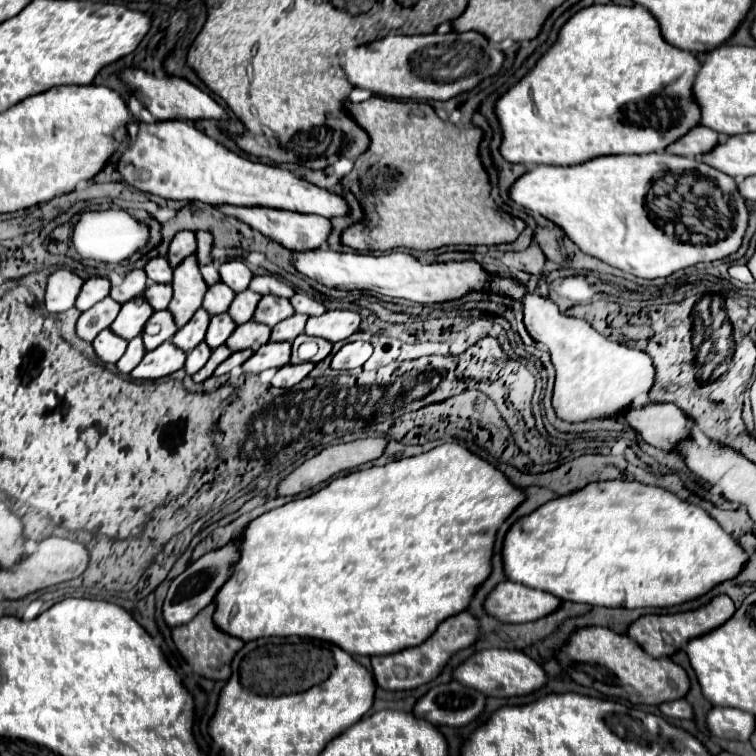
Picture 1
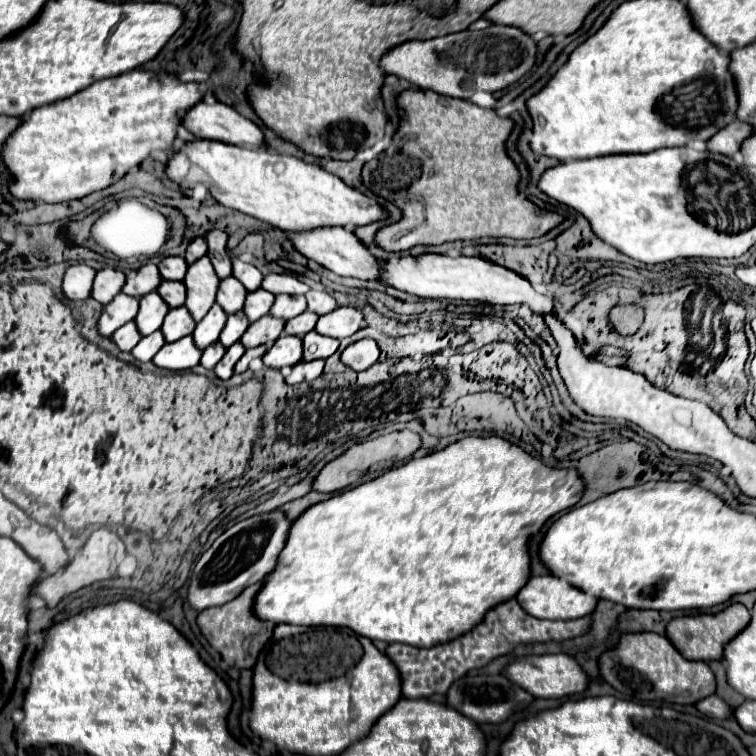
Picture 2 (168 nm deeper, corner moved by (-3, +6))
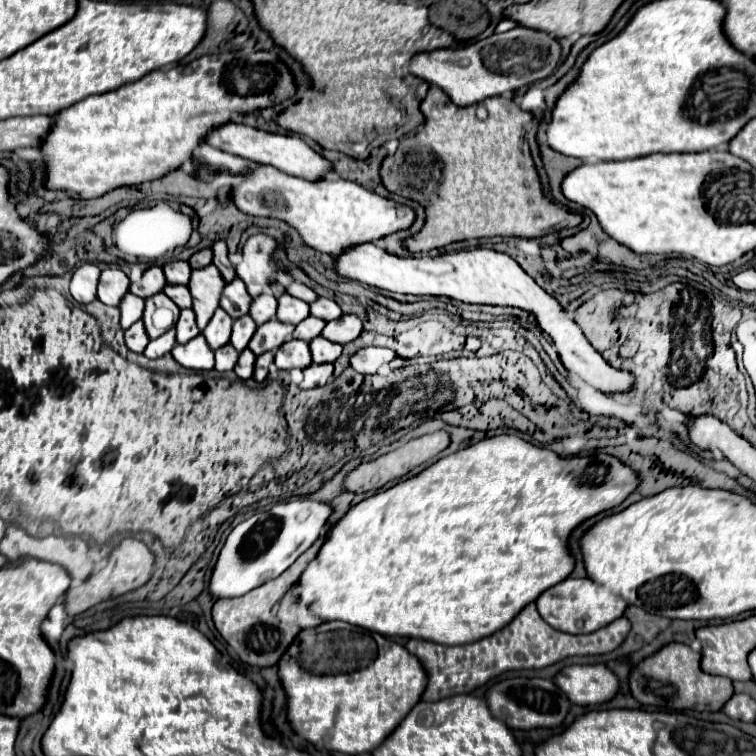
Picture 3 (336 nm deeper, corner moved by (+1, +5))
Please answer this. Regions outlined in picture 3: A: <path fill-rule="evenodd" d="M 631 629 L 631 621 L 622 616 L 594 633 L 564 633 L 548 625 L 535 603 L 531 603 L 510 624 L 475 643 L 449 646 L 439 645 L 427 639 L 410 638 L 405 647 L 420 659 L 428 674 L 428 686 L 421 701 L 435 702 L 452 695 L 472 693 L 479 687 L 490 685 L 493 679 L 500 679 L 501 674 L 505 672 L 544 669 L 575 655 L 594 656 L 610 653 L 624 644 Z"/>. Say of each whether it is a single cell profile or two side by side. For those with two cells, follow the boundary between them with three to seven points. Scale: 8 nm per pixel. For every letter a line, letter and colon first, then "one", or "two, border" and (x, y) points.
A: one

